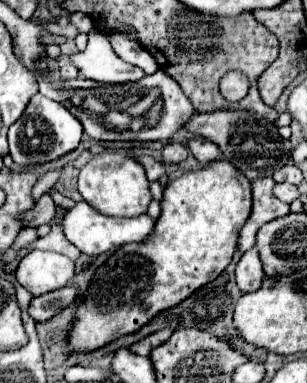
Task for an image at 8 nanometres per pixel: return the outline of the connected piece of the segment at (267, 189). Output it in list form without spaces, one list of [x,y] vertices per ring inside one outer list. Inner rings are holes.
[[[260,178],[260,180],[252,182],[254,206],[252,206],[252,214],[250,214],[248,222],[240,230],[240,240],[238,240],[240,252],[246,252],[254,246],[254,238],[256,238],[256,232],[260,230],[260,226],[290,214],[288,204],[284,204],[282,200],[278,200],[274,196],[274,184],[276,182],[272,178]]]

